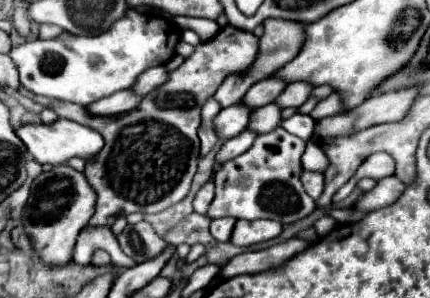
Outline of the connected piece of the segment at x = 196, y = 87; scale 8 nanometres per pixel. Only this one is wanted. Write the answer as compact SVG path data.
M228 24L212 40L198 44L194 54L176 70L168 72L168 84L152 90L132 112L124 112L120 116L88 116L84 108L72 102L36 96L20 88L24 96L32 98L44 108L52 108L58 118L86 124L104 136L104 148L92 160L88 160L84 168L84 176L96 192L96 210L88 222L90 228L110 228L114 220L108 218L128 216L132 212L162 212L188 194L200 156L200 140L196 134L200 126L200 108L206 98L218 90L228 74L244 74L256 60L256 52L258 38L252 32L244 32Z

